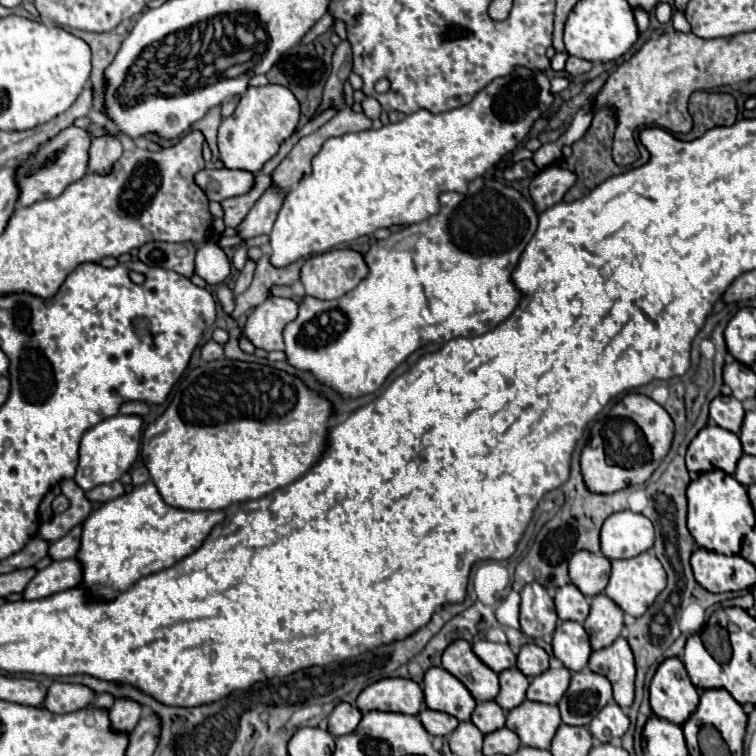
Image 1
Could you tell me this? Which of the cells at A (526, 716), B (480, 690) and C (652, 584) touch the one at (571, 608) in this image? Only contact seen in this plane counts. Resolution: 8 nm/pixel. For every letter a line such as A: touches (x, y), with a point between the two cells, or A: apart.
A: apart
B: apart
C: apart

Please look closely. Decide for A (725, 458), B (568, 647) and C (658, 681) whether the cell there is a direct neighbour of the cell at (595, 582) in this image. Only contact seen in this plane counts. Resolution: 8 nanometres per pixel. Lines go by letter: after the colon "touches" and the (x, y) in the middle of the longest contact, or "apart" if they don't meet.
A: apart
B: apart
C: apart

